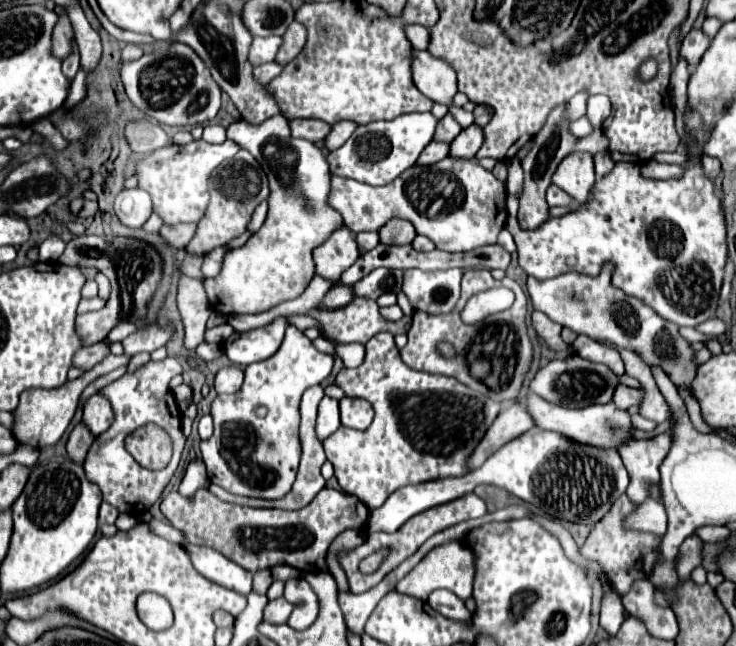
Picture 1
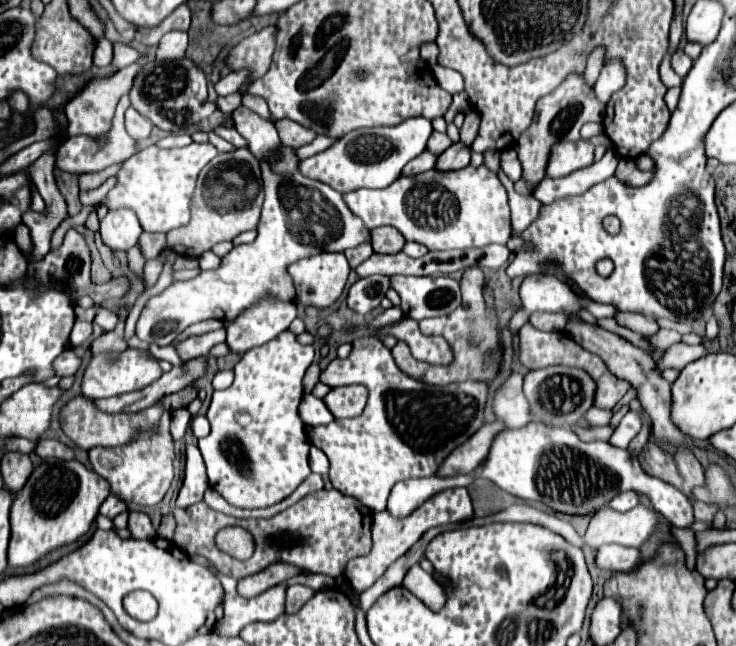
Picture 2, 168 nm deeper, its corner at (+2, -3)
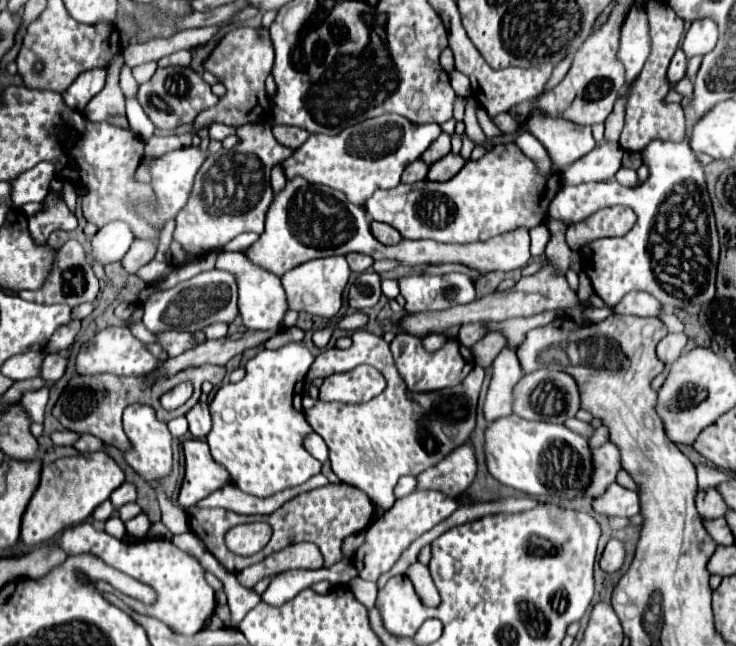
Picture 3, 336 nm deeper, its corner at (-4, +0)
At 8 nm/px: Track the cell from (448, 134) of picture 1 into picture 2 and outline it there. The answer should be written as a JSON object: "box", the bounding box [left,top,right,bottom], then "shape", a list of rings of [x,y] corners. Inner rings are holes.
{"box":[427,132,453,156],"shape":[[[433,132],[433,134],[431,134],[431,140],[429,140],[429,144],[427,144],[427,150],[435,152],[435,154],[439,156],[439,154],[445,152],[451,144],[453,144],[453,142],[451,142],[451,138],[449,138],[445,132]]]}

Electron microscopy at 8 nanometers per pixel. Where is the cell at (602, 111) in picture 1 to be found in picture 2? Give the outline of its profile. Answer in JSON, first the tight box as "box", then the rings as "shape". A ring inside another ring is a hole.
{"box":[595,60,625,104],"shape":[[[615,60],[615,62],[609,62],[603,70],[601,70],[601,76],[595,84],[595,96],[601,104],[607,104],[607,100],[611,98],[613,92],[617,92],[621,86],[625,84],[625,72],[623,72],[623,66]]]}

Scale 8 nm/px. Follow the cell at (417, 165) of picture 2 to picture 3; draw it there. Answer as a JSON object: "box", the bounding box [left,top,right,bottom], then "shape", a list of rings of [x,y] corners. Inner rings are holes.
{"box":[401,159,429,185],"shape":[[[417,159],[417,161],[413,161],[413,165],[409,165],[409,167],[405,169],[405,173],[403,173],[403,177],[401,177],[401,183],[413,185],[413,183],[417,183],[417,181],[423,181],[425,175],[427,175],[427,171],[429,171],[429,165],[425,165],[421,159]]]}

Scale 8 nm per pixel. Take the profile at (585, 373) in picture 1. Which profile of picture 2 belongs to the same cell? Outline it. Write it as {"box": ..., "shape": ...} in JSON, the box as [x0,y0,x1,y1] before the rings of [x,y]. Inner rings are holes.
{"box":[523,366,595,426],"shape":[[[549,366],[541,370],[531,370],[525,376],[523,392],[531,404],[531,412],[539,416],[541,422],[549,426],[571,426],[575,420],[581,420],[595,402],[595,380],[583,368],[571,366]]]}

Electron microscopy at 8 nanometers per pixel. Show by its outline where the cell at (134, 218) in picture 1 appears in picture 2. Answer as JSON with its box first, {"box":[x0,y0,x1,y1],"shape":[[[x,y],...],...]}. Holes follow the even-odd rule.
{"box":[101,208,143,250],"shape":[[[129,208],[109,210],[107,216],[101,220],[101,238],[111,250],[129,250],[137,244],[143,228],[139,218]]]}

